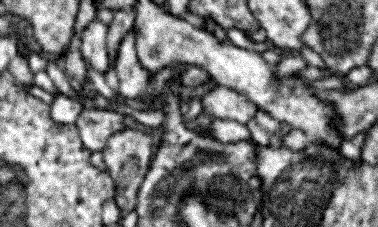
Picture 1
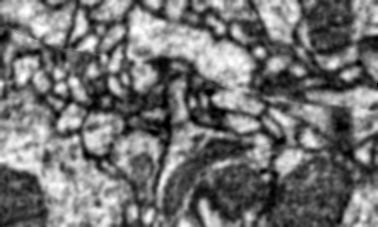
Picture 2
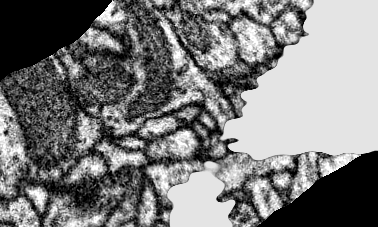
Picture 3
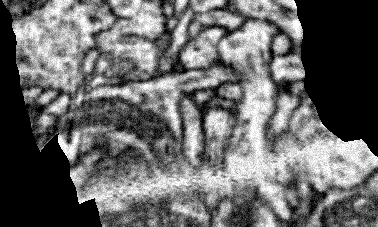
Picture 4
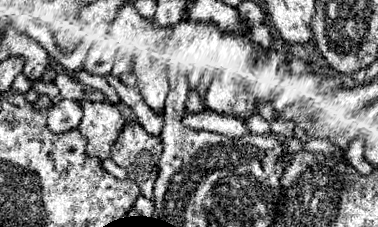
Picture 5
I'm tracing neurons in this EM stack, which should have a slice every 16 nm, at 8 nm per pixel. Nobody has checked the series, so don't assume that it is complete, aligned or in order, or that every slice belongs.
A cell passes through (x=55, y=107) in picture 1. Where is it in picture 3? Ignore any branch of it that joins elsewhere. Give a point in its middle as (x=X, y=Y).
(x=286, y=29)

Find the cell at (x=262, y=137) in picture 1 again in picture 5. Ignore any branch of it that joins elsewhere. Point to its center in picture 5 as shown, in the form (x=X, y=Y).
(x=257, y=125)

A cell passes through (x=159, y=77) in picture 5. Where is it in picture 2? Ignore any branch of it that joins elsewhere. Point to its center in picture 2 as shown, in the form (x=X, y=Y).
(x=144, y=80)

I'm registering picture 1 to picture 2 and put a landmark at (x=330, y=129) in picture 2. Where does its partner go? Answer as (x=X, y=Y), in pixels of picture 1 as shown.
(x=318, y=126)

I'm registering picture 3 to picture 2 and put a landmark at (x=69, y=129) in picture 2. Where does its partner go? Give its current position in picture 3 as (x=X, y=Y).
(x=278, y=21)

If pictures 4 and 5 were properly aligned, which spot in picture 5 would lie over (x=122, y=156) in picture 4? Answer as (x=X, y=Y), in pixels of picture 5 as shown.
(x=218, y=196)

